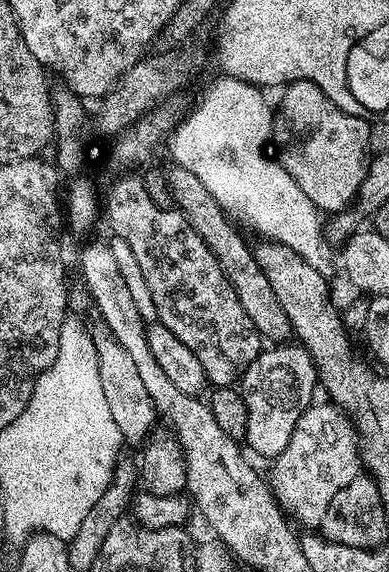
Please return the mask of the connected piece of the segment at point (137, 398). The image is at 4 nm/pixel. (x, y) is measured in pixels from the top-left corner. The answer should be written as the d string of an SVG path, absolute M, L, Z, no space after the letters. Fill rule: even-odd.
M98 326L98 329L93 329L92 335L94 349L98 355L100 383L104 390L105 401L108 402L109 413L112 414L115 425L119 427L123 441L127 445L138 443L141 445L155 427L153 424L154 420L156 421L156 413L152 398L148 398L148 390L136 371L136 362L132 362L128 350L124 350L124 346L120 346L120 342L116 342L105 327Z

